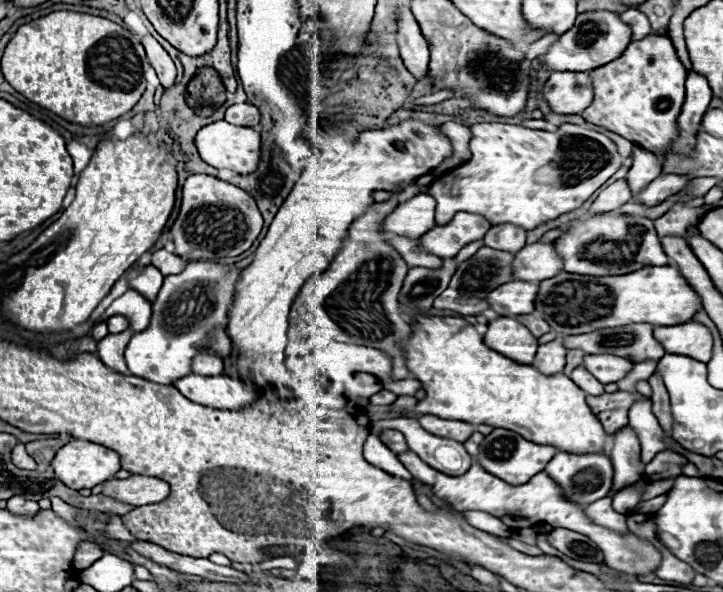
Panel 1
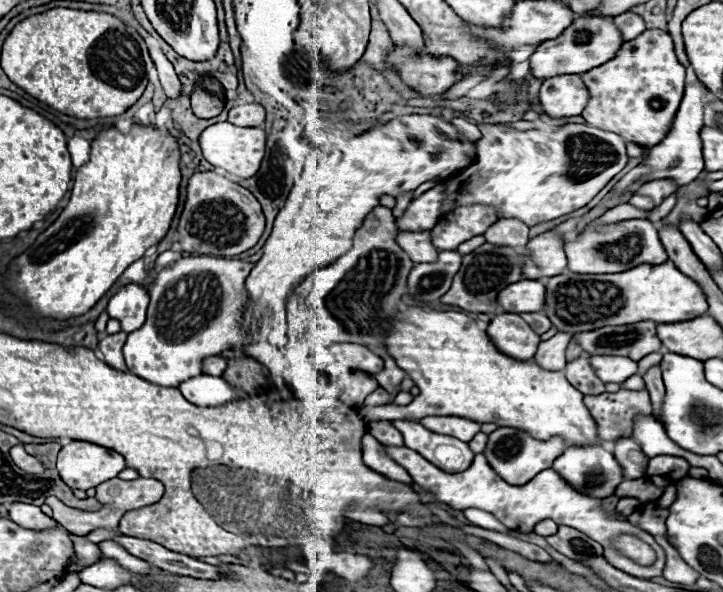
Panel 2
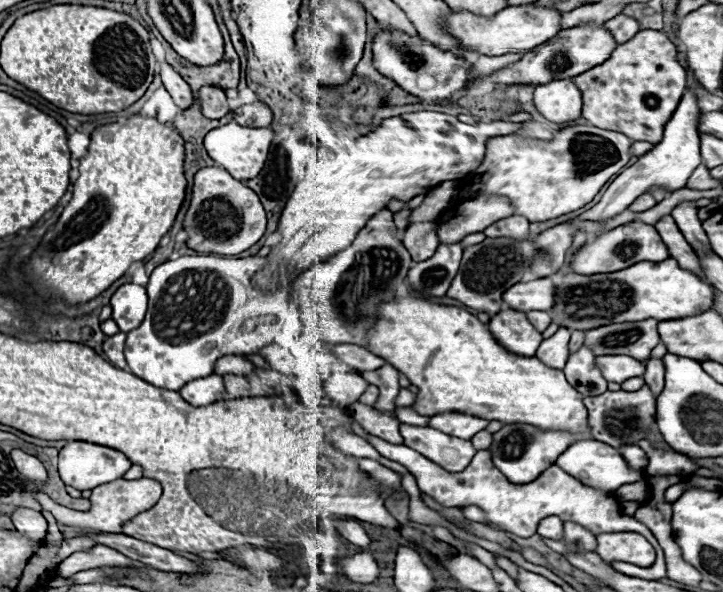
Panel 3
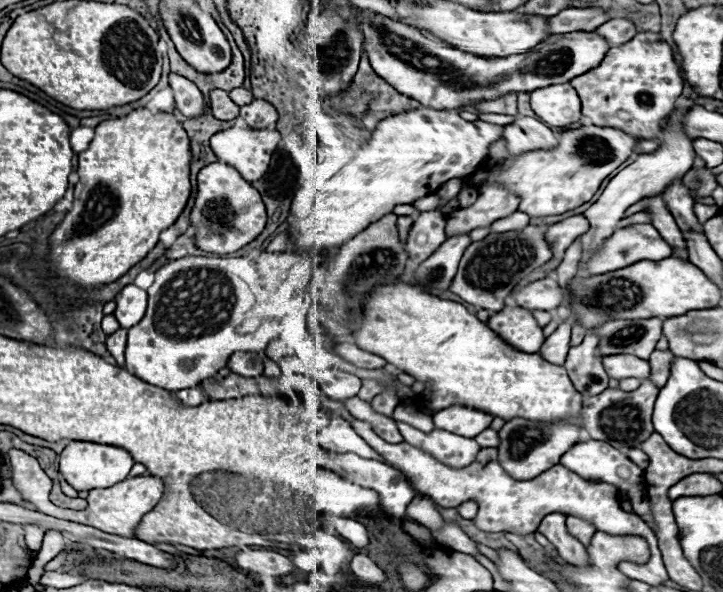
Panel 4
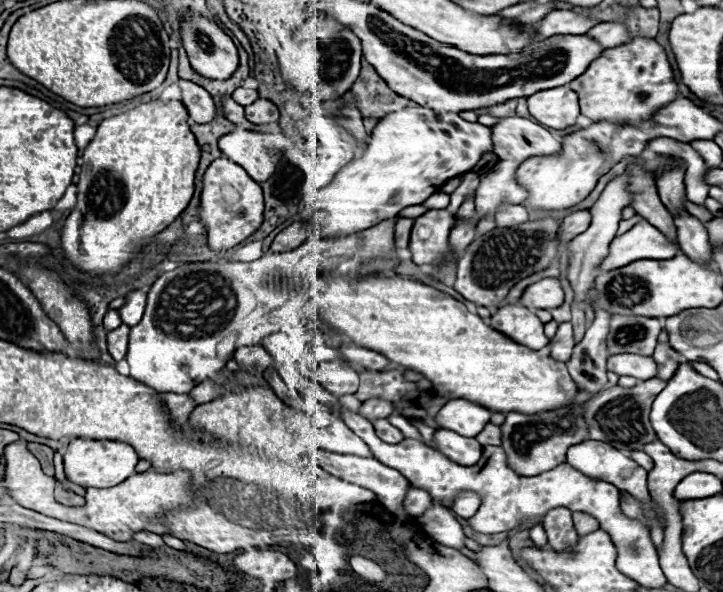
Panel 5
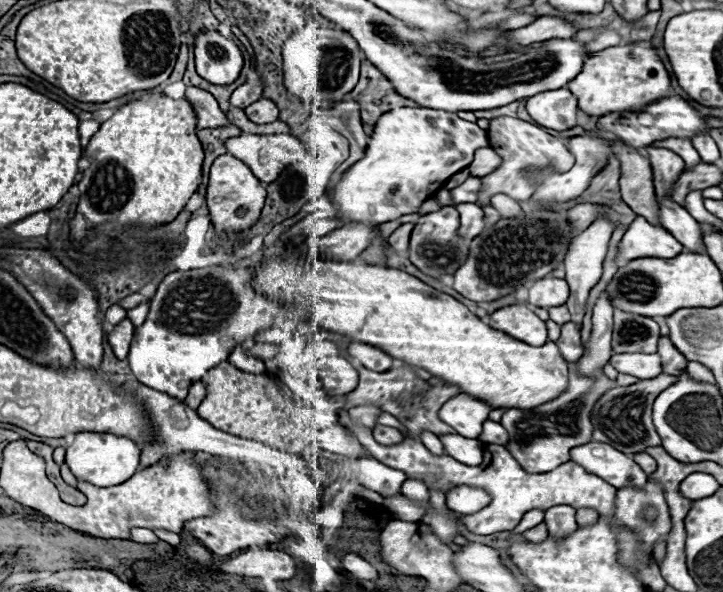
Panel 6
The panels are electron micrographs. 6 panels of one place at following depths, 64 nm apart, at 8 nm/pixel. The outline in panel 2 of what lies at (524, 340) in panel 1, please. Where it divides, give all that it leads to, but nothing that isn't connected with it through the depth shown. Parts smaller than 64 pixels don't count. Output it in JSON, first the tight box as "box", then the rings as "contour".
{"box":[486,314,540,360],"contour":[[[498,314],[486,332],[500,352],[516,360],[530,360],[540,344],[540,336],[518,314]]]}

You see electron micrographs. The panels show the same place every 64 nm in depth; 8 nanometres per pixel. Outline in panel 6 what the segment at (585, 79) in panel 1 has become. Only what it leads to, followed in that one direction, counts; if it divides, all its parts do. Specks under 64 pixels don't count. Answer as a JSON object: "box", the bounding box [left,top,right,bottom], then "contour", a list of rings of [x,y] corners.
{"box":[526,88,578,132],"contour":[[[568,88],[546,90],[530,96],[526,102],[526,110],[536,120],[536,124],[562,132],[576,126],[578,100]]]}

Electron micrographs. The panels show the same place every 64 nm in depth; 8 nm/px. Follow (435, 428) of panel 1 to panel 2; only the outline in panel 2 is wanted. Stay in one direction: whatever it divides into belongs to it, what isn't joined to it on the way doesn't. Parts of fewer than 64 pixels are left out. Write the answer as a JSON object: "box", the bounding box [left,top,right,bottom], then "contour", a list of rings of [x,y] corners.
{"box":[420,416,482,442],"contour":[[[426,416],[420,422],[424,428],[432,432],[448,434],[464,442],[470,442],[480,432],[480,426],[482,426],[478,422],[472,422],[466,418],[454,418],[454,416]]]}

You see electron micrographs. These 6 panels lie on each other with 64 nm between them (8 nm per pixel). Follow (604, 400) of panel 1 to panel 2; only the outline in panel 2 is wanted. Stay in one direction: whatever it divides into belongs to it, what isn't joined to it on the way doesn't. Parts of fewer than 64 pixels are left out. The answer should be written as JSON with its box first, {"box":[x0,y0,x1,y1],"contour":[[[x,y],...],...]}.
{"box":[584,388,652,440],"contour":[[[620,388],[618,392],[604,392],[598,394],[596,398],[592,396],[584,396],[584,402],[592,414],[592,418],[598,424],[598,436],[600,440],[618,440],[620,436],[632,436],[632,420],[636,414],[644,412],[644,414],[652,414],[652,406],[650,406],[650,396],[646,390],[642,392],[634,392],[634,390],[624,390]]]}

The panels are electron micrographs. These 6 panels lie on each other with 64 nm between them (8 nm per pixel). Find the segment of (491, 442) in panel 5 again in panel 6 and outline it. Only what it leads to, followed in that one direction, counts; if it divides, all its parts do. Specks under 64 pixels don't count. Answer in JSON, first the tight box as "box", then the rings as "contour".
{"box":[478,420,508,444],"contour":[[[486,420],[484,430],[482,430],[478,440],[484,442],[484,444],[506,444],[508,442],[508,432],[498,422]]]}

